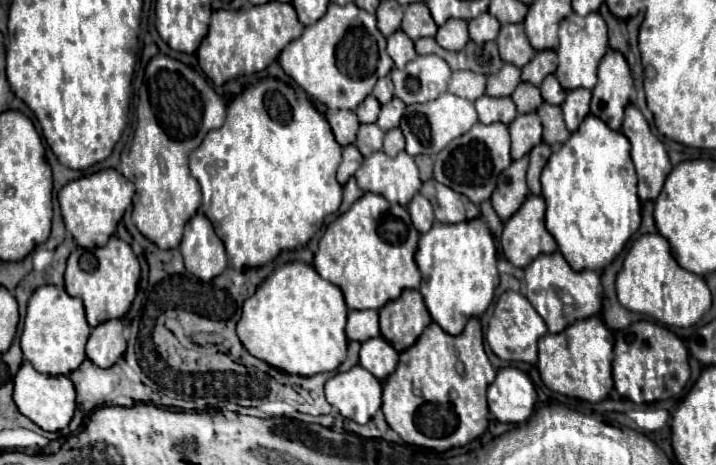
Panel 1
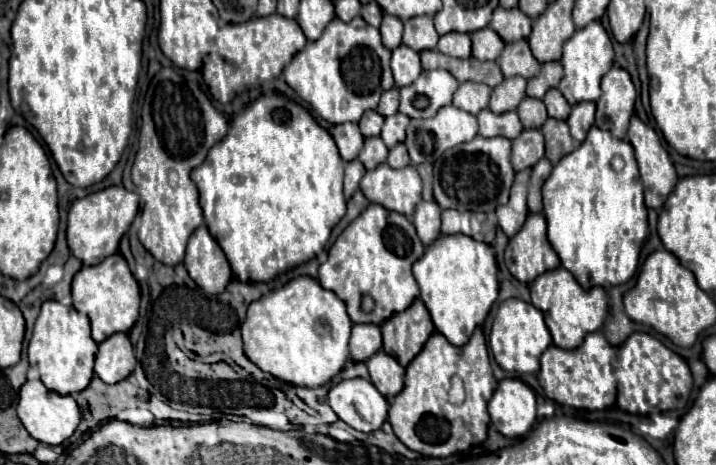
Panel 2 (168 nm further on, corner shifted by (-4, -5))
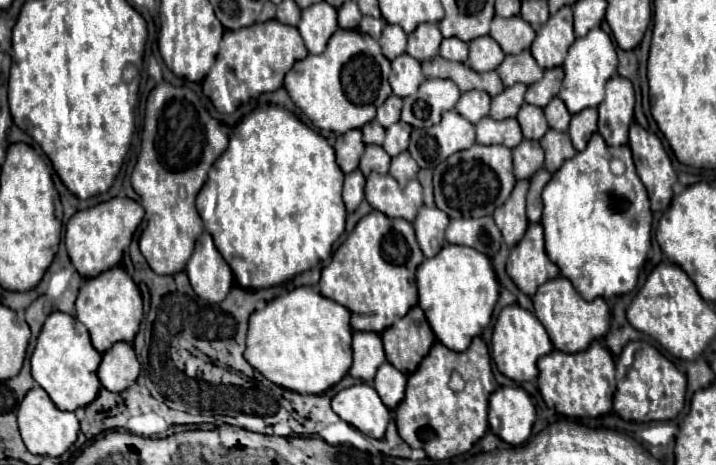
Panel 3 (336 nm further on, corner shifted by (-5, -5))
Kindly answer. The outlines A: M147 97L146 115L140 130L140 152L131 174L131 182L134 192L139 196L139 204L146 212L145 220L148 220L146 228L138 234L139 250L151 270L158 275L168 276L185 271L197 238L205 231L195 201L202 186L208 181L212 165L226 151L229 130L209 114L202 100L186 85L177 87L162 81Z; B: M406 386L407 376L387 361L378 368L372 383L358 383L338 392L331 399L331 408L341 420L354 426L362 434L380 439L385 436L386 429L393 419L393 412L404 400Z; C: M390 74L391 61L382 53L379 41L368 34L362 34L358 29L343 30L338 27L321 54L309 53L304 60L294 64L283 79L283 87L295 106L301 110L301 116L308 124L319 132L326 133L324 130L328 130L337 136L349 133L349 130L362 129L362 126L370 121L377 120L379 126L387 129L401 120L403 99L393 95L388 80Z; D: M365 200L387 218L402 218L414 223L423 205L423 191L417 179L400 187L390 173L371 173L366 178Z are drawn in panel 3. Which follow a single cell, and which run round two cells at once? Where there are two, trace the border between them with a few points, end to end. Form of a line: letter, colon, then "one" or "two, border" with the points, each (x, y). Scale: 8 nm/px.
A: one
B: two, border (371, 383), (381, 401), (392, 412)
C: two, border (392, 95), (377, 108), (375, 119)
D: one

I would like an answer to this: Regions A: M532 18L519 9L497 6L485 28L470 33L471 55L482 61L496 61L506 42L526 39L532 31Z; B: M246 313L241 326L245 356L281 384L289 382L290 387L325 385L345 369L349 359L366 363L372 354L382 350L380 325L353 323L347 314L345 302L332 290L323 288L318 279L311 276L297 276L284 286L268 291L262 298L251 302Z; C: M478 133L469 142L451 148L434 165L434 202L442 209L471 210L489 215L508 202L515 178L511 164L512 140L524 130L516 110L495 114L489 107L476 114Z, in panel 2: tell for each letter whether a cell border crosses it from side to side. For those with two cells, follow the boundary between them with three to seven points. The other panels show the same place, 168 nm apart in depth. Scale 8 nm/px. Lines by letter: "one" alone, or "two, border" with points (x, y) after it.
A: two, border (487, 25), (496, 33), (505, 42)
B: two, border (354, 323), (351, 326), (352, 329), (348, 340), (350, 358)
C: two, border (477, 133), (485, 137), (502, 135), (511, 140)

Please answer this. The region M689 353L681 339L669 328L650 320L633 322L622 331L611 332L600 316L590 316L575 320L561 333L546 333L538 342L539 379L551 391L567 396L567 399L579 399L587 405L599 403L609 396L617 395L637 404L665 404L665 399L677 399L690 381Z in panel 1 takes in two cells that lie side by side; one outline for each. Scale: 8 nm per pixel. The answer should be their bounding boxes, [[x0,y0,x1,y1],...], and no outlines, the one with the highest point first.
[[538,316,614,405],[612,320,690,404]]

